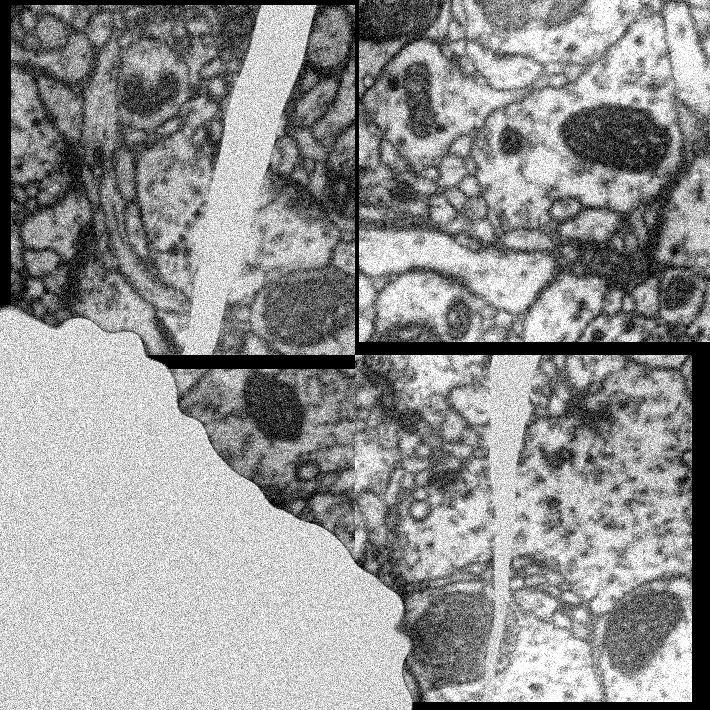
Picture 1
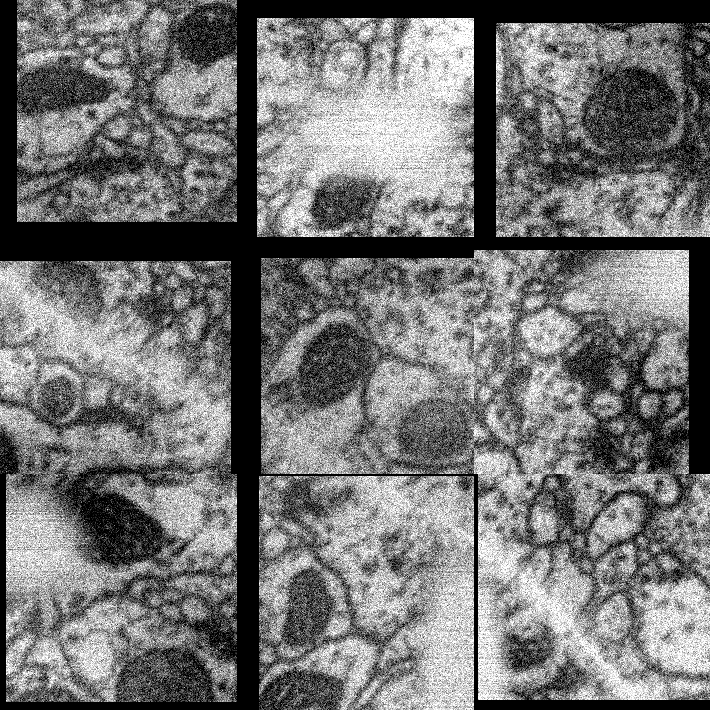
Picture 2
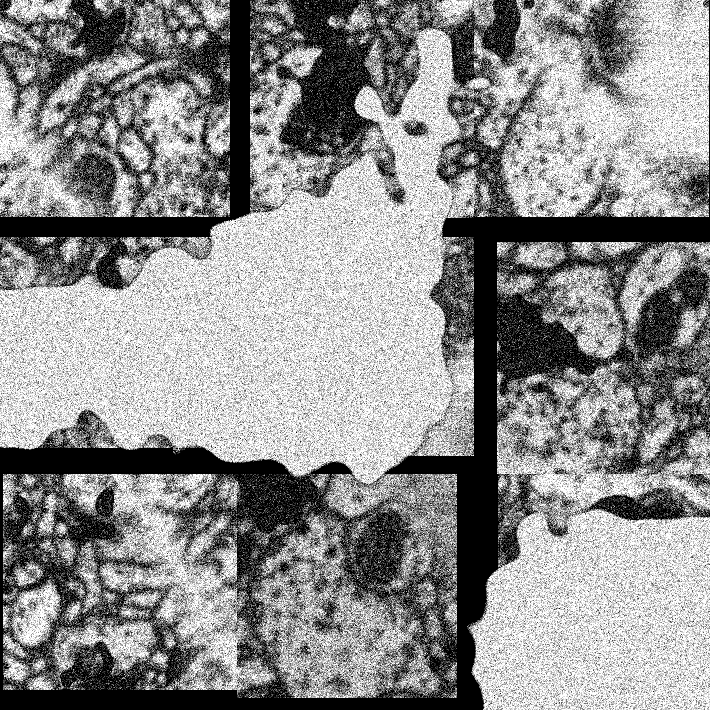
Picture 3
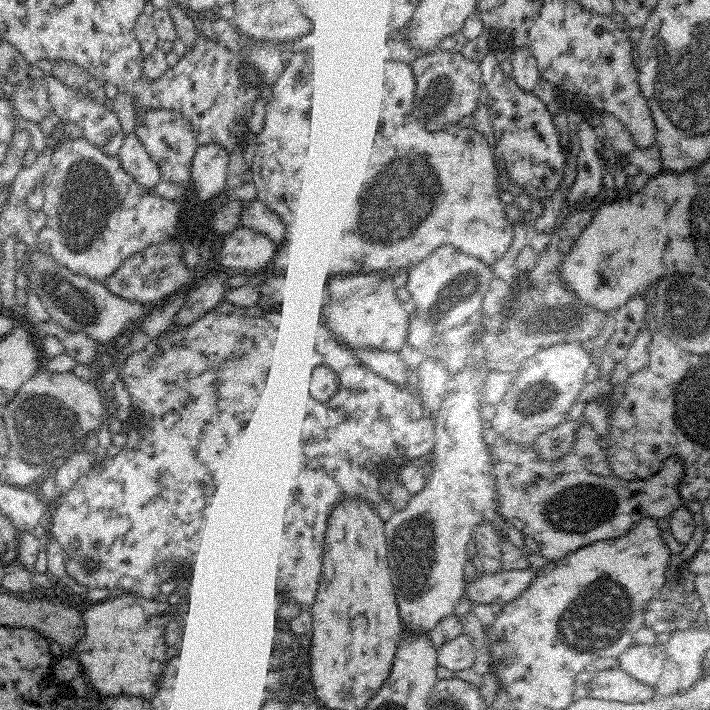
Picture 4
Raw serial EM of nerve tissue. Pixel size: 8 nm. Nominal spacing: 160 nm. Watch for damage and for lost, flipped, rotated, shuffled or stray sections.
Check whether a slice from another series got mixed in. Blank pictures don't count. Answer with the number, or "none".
none

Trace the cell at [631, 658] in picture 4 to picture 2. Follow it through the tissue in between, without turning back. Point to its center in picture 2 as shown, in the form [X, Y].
[56, 99]

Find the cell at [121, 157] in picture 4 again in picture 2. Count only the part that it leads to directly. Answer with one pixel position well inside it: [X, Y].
[543, 521]

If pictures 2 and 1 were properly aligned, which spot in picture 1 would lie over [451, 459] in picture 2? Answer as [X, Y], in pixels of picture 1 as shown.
[294, 285]

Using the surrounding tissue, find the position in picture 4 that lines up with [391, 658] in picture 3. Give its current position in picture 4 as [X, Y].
[444, 211]

